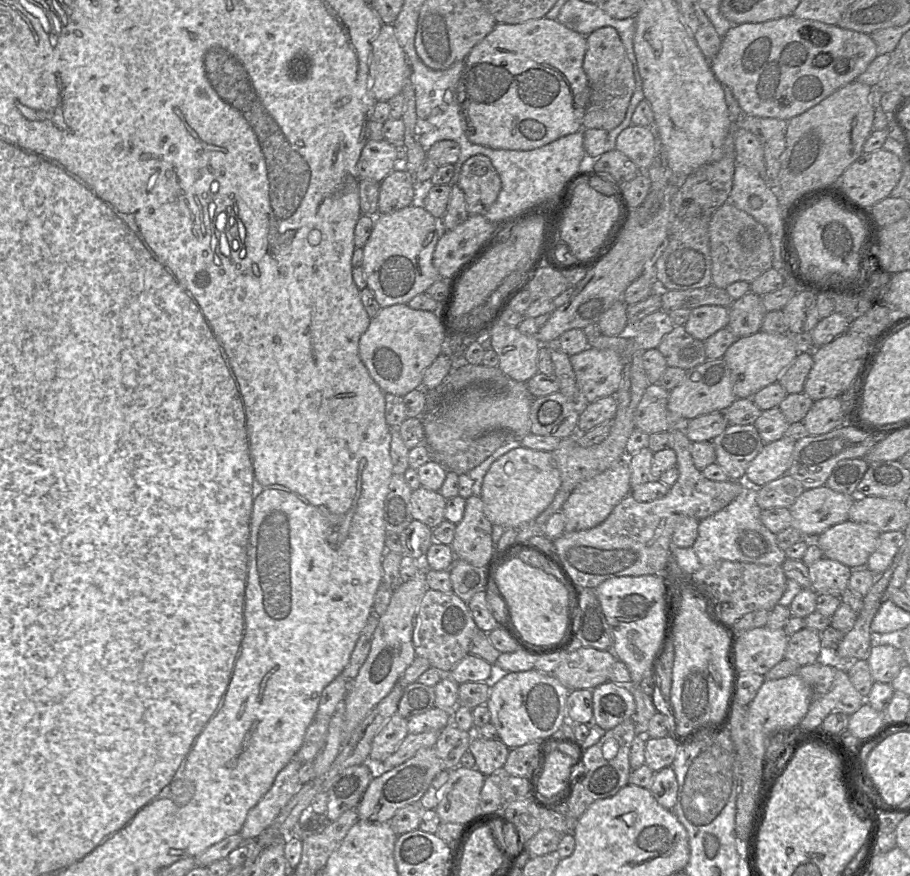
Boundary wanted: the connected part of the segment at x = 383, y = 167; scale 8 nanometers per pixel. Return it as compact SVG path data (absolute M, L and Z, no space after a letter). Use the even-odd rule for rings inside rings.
M369 140L362 149L357 163L357 173L360 179L369 179L380 183L395 168L395 145L387 140Z

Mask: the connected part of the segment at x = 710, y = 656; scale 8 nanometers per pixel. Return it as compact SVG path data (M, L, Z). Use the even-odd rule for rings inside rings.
M685 591L675 622L674 663L672 669L671 704L675 730L680 738L712 731L720 726L730 683L726 660L729 644L727 633L713 623L704 611L704 603L694 592Z

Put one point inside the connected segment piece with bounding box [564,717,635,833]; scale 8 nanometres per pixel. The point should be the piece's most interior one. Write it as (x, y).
(606, 768)

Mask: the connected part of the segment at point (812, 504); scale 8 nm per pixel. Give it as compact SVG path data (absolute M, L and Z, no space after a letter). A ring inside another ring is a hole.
M826 485L805 490L789 508L792 515L791 527L801 531L806 539L815 539L830 527L849 520L849 510L855 495L834 491Z

